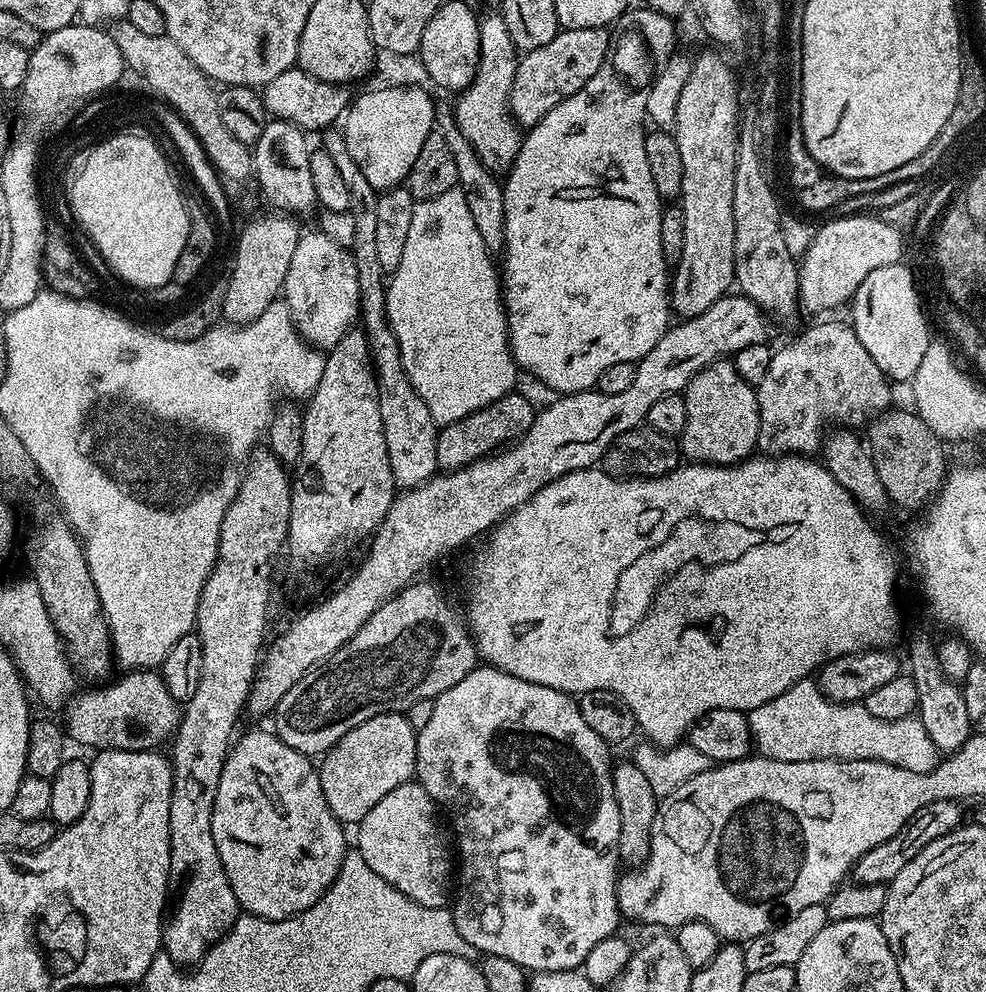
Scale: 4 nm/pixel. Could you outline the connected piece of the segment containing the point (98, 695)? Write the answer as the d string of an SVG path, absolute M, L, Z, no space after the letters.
M128 670L123 673L117 684L108 684L105 688L92 688L89 692L77 691L75 695L67 701L63 709L63 727L67 735L77 740L80 744L85 744L91 750L103 750L106 748L133 748L135 752L145 750L156 750L161 747L160 743L171 741L176 735L177 728L180 727L182 715L181 701L170 694L166 686L163 675L156 670Z

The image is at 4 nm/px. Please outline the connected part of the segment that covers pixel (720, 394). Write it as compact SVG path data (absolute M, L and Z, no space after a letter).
M721 358L693 376L682 393L686 406L686 426L678 437L678 447L683 459L698 464L739 464L757 451L760 439L758 398L753 385L746 383L732 365L731 359Z

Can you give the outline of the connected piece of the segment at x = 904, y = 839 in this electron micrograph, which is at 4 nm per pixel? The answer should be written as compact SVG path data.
M955 800L930 802L930 806L922 806L910 818L910 822L906 822L906 826L902 826L902 830L898 830L898 834L894 834L894 838L886 838L886 842L874 846L874 850L866 850L866 854L862 854L862 858L858 858L854 869L855 883L857 885L880 884L885 886L891 884L892 879L906 867L906 862L910 862L919 852L926 850L926 846L930 846L930 842L961 827L966 812L960 808L963 807Z

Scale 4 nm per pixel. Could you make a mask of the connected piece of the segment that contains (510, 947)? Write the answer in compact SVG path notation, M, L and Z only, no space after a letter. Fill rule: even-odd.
M477 666L470 674L466 674L466 678L462 678L462 682L450 686L450 690L434 700L430 722L426 722L426 726L419 728L416 734L415 779L432 795L437 809L452 815L452 828L456 831L454 844L458 849L458 880L460 876L461 886L468 889L457 900L455 897L450 907L458 934L462 934L462 938L466 938L466 942L470 942L477 953L506 958L529 973L557 972L579 969L586 954L590 954L590 950L594 950L602 938L617 935L619 928L616 927L622 924L622 917L616 897L616 868L619 869L621 863L618 854L618 802L614 802L612 785L614 764L608 761L608 752L609 745L598 738L590 726L586 726L579 703L569 693L514 678L514 674L506 674L491 666Z

